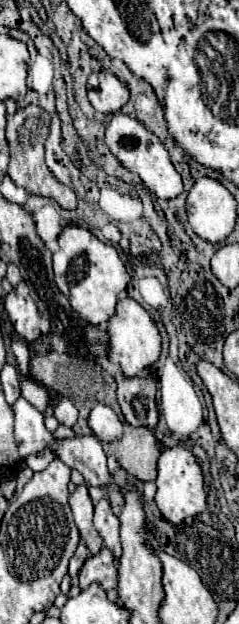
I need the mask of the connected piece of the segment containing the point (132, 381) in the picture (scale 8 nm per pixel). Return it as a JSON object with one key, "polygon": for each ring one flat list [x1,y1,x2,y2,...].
{"polygon":[[123,372,115,376,117,398,125,420,133,426,155,428,159,420,157,408,157,384,151,376,133,376,127,378]]}

